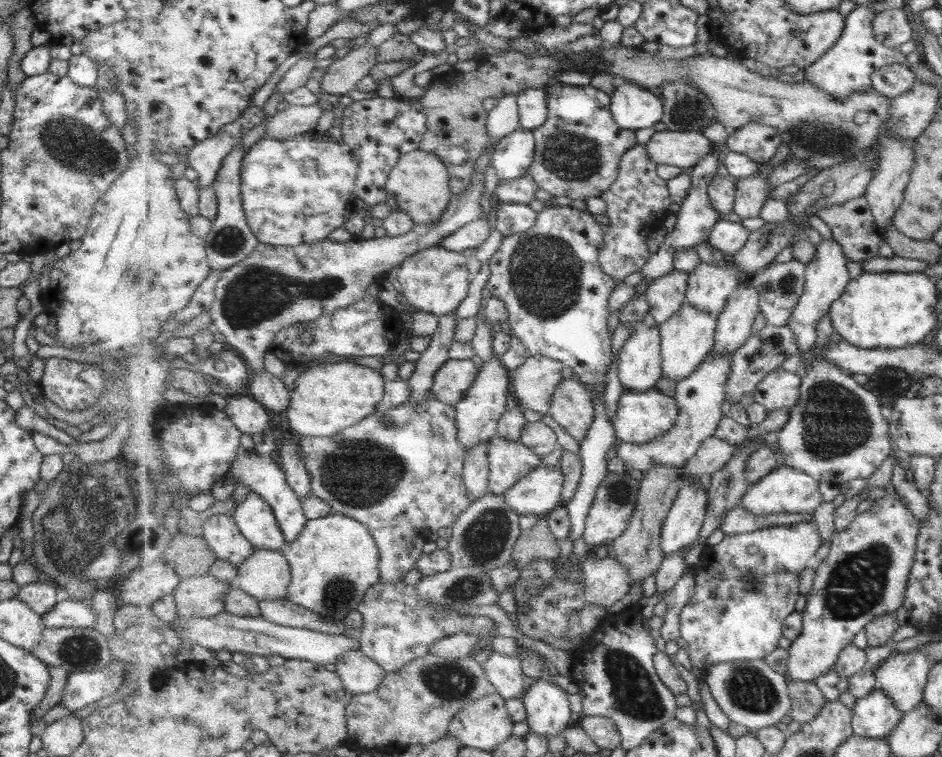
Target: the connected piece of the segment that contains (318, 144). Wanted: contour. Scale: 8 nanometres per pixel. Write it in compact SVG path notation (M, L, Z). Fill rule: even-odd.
M311 131L287 140L259 140L246 154L242 166L242 203L252 231L261 243L273 246L297 247L327 240L335 228L343 228L345 224L345 212L353 206L351 194L356 191L359 171L357 151Z

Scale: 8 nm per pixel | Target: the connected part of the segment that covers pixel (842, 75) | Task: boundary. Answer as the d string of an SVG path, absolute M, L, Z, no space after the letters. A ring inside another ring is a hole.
M858 6L845 16L845 29L842 38L827 51L818 62L805 68L805 79L818 84L831 96L846 99L857 91L870 91L874 88L872 76L876 70L890 64L908 63L908 55L896 48L888 47L877 40L874 31L876 12L865 6Z

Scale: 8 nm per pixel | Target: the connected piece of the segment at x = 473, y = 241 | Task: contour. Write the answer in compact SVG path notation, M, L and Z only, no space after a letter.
M477 219L463 225L463 228L459 228L453 234L446 236L442 240L441 246L460 253L467 250L467 248L476 250L489 238L491 231L489 222Z

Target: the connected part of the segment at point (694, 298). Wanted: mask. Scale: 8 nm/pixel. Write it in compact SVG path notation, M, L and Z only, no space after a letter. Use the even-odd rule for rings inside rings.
M728 259L726 268L701 261L701 264L689 273L687 301L718 317L728 305L730 296L738 289L737 269L731 259Z

